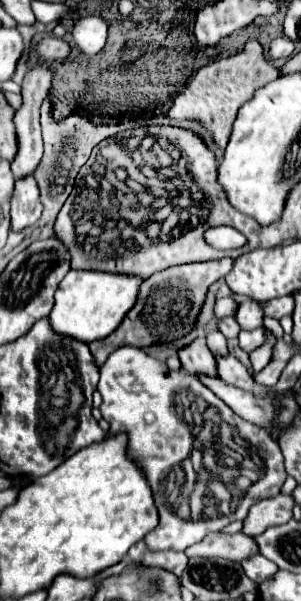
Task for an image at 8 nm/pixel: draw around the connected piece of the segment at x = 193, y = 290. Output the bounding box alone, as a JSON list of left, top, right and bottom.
[88,258,234,366]

